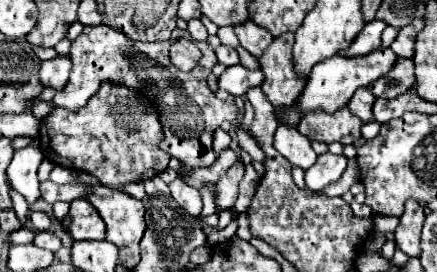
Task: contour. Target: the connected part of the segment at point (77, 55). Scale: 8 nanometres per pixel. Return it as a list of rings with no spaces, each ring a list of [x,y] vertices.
[[[85,26],[83,34],[79,34],[71,44],[69,58],[73,60],[73,68],[71,68],[67,86],[61,90],[45,88],[37,100],[55,102],[55,106],[75,112],[87,104],[87,100],[99,90],[99,84],[103,80],[111,80],[113,84],[125,84],[127,88],[143,92],[143,96],[157,106],[163,132],[165,132],[161,150],[165,150],[167,154],[185,162],[191,168],[211,166],[217,158],[217,154],[211,148],[211,134],[221,126],[221,122],[235,120],[237,106],[235,106],[235,98],[219,100],[209,90],[207,76],[217,64],[217,56],[207,42],[203,42],[201,46],[203,46],[201,64],[197,64],[195,70],[187,74],[189,78],[175,78],[173,72],[169,72],[171,62],[169,62],[167,42],[157,42],[157,44],[131,42],[121,32],[113,32],[113,28]]]

